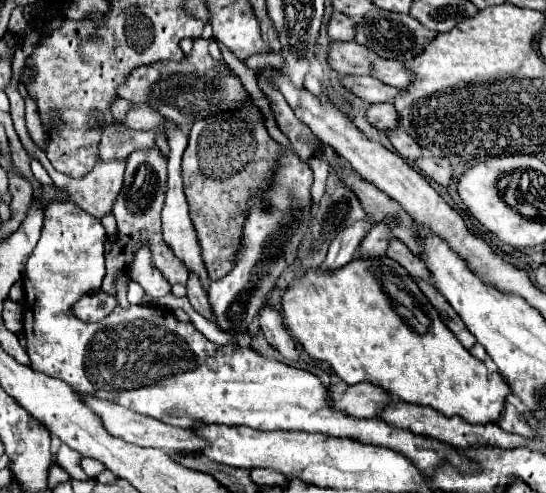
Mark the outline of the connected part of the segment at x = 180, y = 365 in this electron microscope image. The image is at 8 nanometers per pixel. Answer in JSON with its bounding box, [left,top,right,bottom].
[22,201,474,477]

